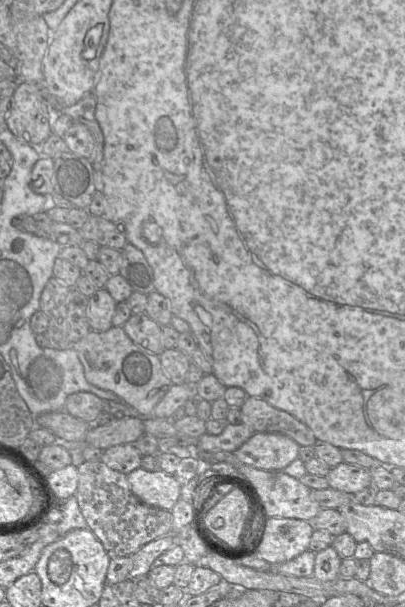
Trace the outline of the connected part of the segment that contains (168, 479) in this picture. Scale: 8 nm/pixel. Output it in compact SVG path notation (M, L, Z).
M139 467L126 477L132 493L146 505L170 511L180 498L181 484L173 474Z

